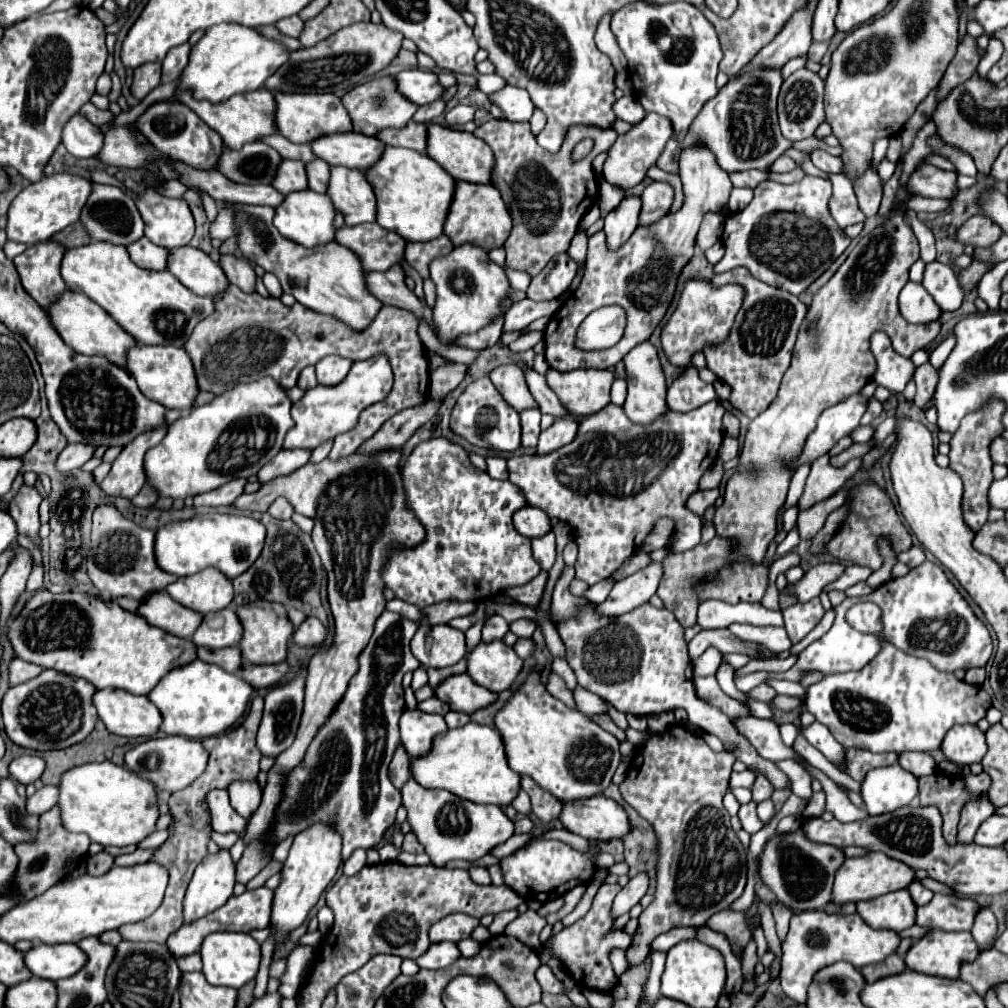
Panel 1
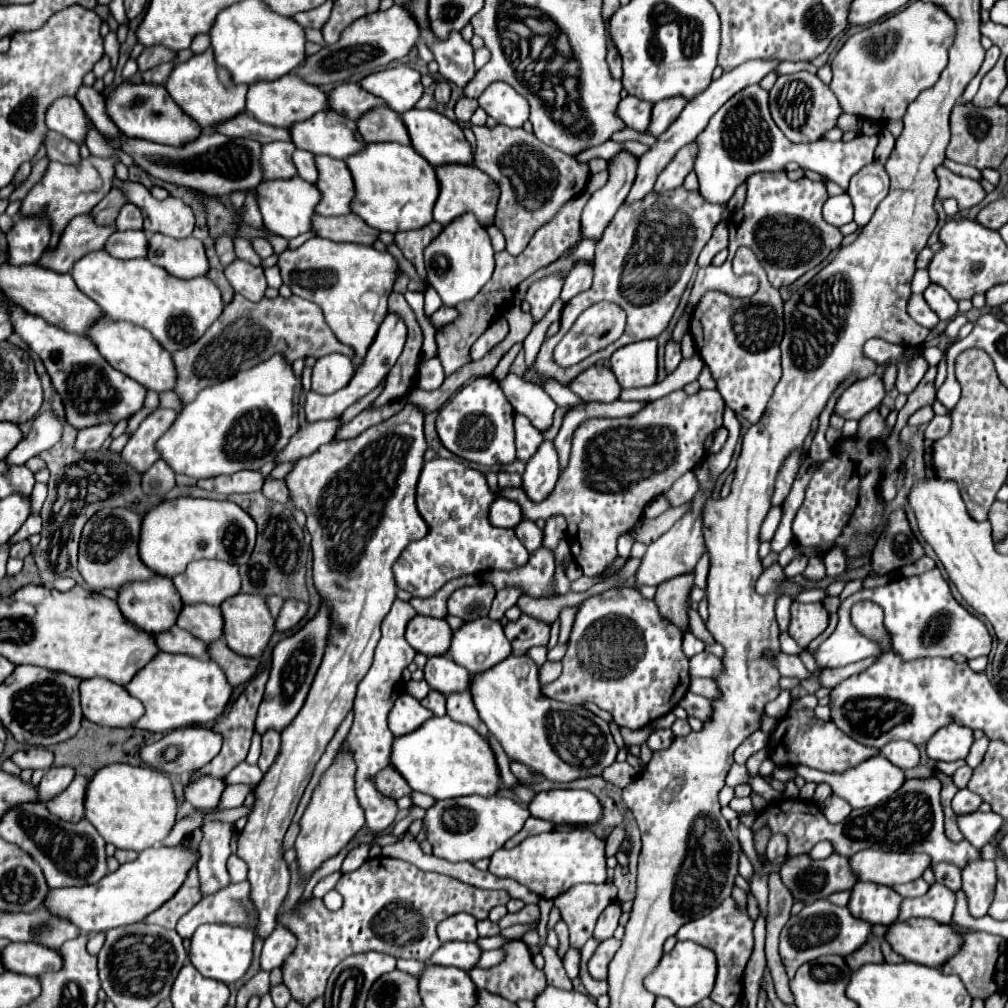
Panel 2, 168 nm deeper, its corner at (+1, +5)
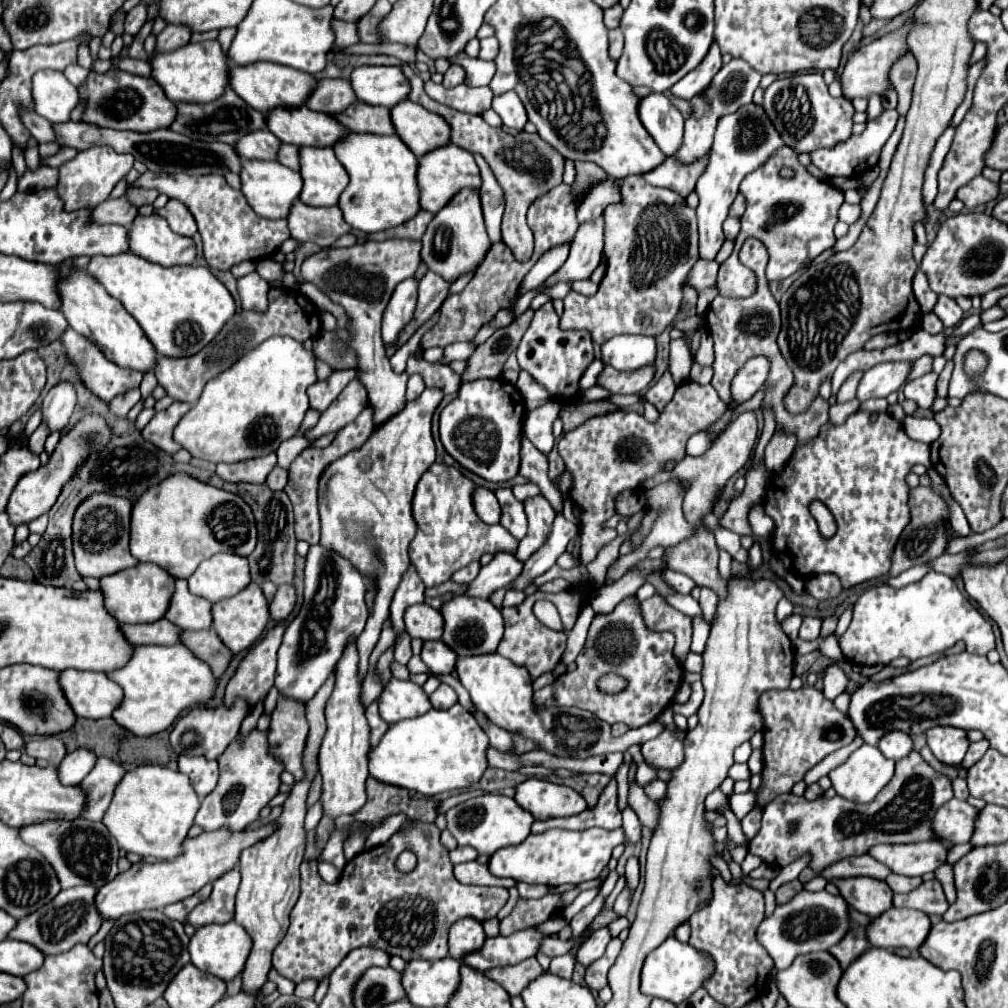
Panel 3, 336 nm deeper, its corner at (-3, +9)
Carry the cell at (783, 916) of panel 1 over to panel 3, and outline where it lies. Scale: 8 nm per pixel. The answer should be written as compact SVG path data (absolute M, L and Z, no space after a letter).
M715 790L715 792L711 792L709 796L707 796L707 800L705 800L705 806L707 806L707 810L715 810L715 808L719 808L724 804L729 804L729 800L725 800L727 796L721 792L721 790Z

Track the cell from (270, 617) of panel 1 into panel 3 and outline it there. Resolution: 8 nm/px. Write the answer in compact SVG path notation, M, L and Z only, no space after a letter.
M251 582L245 590L241 590L233 598L213 604L213 628L215 628L215 632L219 630L217 632L219 638L235 654L241 650L243 652L249 650L261 638L267 622L269 622L269 602L265 600L261 588L255 582Z

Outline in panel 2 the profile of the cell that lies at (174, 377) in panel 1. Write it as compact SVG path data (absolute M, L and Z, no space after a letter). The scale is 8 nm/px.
M103 316L87 330L87 338L97 346L99 354L111 366L121 370L129 378L137 380L147 390L155 390L155 392L173 390L177 380L173 358L165 348L161 348L161 344L147 330L141 330L131 322L113 322L111 318Z

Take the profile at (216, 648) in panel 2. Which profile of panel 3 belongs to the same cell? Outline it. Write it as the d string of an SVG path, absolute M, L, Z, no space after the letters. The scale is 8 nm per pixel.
M199 630L199 632L185 632L181 634L181 638L185 638L185 646L189 650L193 650L197 656L201 656L201 660L209 662L213 674L217 678L221 678L233 658L231 650L221 642L221 638L217 636L215 630Z

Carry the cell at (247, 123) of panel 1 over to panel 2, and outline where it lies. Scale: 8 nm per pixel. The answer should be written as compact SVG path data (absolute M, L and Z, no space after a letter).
M209 46L205 52L191 56L187 62L175 62L171 74L165 80L165 88L185 114L209 130L211 126L231 120L245 110L245 94L249 86L233 84L229 72L213 62L213 48Z

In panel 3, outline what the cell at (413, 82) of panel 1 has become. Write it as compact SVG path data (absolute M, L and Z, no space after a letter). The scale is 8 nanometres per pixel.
M359 66L351 72L351 84L359 100L387 108L407 100L411 92L401 66Z

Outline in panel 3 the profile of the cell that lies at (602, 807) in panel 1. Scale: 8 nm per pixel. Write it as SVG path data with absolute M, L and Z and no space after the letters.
M529 778L519 784L515 800L529 810L535 820L575 816L587 808L585 798L577 790L539 778Z

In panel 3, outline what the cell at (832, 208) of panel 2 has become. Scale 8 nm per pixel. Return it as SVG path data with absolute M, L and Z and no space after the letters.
M843 202L839 208L839 220L847 224L855 224L861 218L861 206L859 204L847 204Z

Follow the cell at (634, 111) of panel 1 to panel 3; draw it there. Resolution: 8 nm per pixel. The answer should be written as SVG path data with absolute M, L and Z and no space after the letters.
M649 94L639 100L639 120L655 144L671 156L683 138L683 116L665 94Z

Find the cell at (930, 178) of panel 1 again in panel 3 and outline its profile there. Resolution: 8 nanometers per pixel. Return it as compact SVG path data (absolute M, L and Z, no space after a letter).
M977 176L973 178L969 184L961 186L957 190L957 198L965 204L965 208L975 208L975 206L981 206L981 204L987 204L991 200L995 200L999 194L999 188L995 182L983 178L983 176Z

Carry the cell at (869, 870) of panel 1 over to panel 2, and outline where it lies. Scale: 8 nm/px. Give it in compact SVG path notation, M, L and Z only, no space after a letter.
M861 850L851 858L851 870L859 880L877 882L885 886L913 882L921 878L925 868L931 864L927 854L903 854L903 852L881 852Z

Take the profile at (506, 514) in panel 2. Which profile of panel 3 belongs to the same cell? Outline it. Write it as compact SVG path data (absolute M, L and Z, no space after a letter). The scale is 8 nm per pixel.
M477 488L475 490L475 506L477 514L485 524L499 524L501 518L501 506L495 498L495 494L487 488Z

